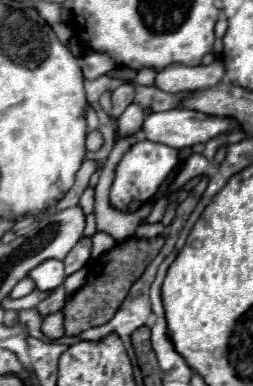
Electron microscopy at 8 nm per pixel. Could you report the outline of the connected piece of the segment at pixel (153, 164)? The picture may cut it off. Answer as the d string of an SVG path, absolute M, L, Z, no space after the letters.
M139 140L119 162L115 182L111 186L111 206L121 212L135 212L139 210L161 186L161 182L169 176L169 172L177 166L177 150L165 144L155 144L149 140Z

